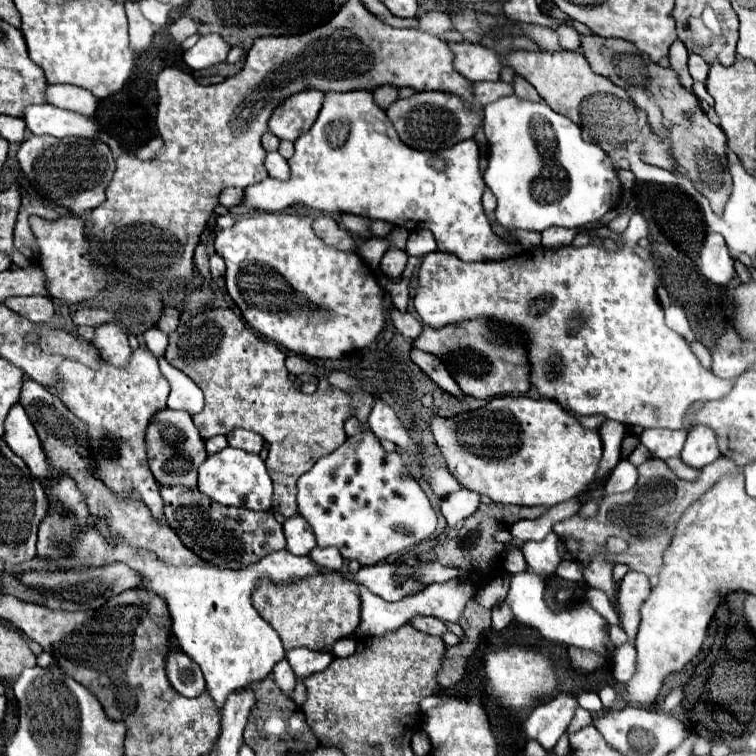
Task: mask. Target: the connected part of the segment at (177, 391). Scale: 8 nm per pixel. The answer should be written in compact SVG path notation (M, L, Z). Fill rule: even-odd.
M164 357L160 359L160 371L170 381L170 387L172 387L170 397L168 397L168 407L170 409L184 409L190 415L200 413L204 407L202 389L190 377L186 377L182 371L172 367Z

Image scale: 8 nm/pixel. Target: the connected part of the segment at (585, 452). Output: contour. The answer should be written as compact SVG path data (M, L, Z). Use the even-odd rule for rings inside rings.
M526 395L520 397L500 397L492 399L484 409L460 413L452 419L434 417L432 435L446 457L450 473L458 483L480 495L488 495L496 503L504 505L544 505L552 507L556 503L568 501L578 495L598 471L602 459L602 439L598 431L584 429L576 417L564 411L556 401L550 399L532 399Z

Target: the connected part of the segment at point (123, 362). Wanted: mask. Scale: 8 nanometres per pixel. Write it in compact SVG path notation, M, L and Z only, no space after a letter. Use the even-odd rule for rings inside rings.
M108 323L100 325L96 329L94 347L100 351L102 359L114 367L126 367L132 355L132 349L128 345L128 335L122 331L120 325Z

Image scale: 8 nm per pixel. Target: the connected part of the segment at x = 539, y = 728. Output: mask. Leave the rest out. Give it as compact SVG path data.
M558 693L548 703L538 705L524 723L524 731L530 739L536 739L546 751L550 751L560 735L568 729L574 711L578 707L576 695Z

